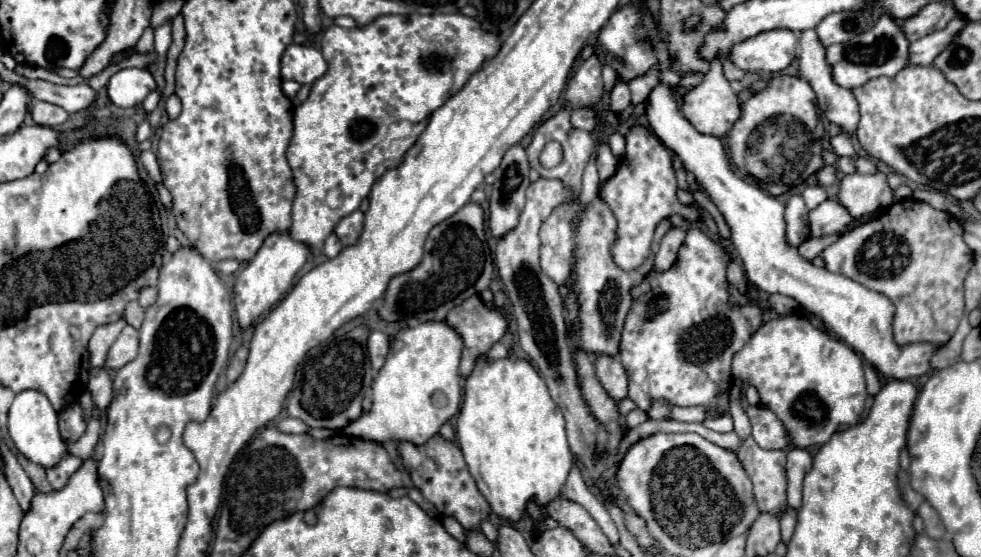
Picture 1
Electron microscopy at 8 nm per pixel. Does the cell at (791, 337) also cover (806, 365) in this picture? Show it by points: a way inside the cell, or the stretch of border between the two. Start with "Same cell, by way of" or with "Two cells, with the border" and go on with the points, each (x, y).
Same cell, by way of (806, 363)

